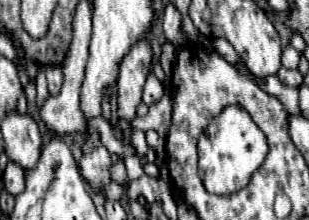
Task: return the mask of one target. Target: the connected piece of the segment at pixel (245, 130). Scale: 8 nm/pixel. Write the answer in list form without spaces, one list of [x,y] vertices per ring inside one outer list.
[[[229,106],[207,126],[199,138],[199,176],[203,178],[203,184],[209,192],[227,196],[247,186],[251,174],[263,164],[265,156],[265,134],[255,126],[243,108]]]

